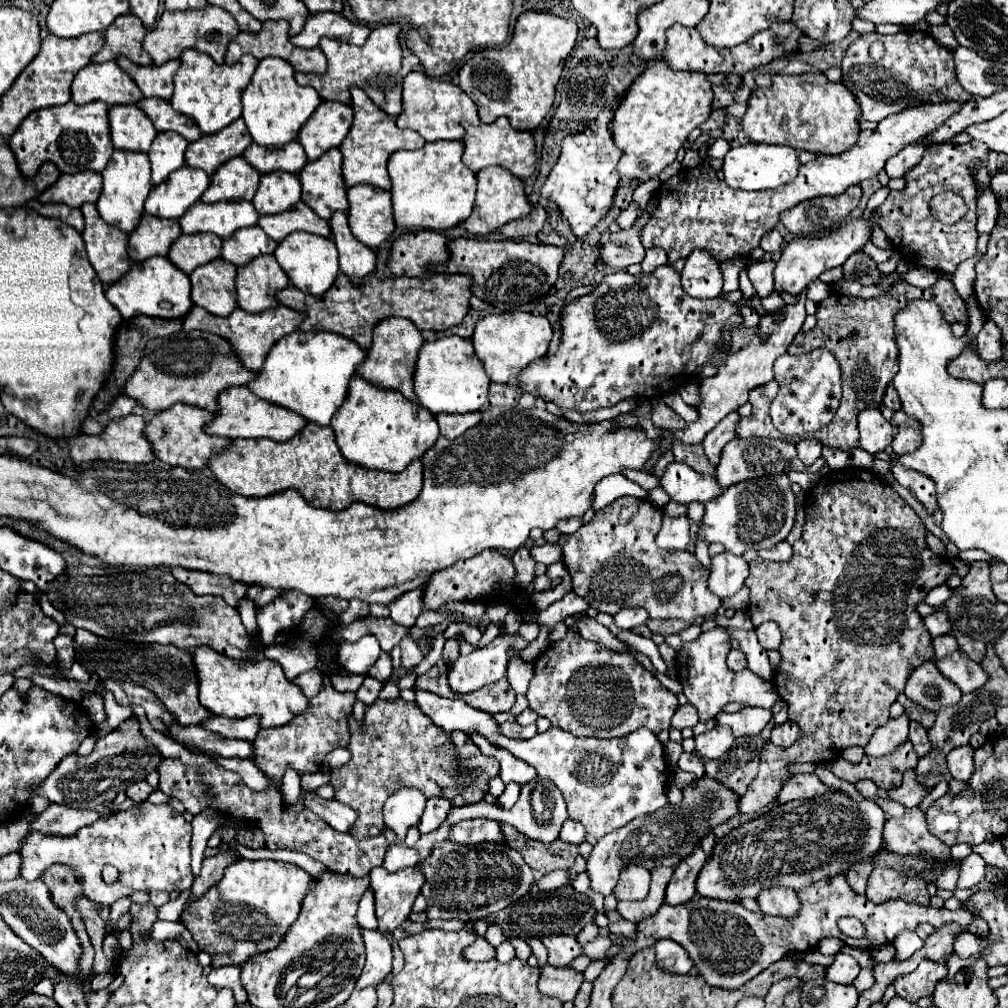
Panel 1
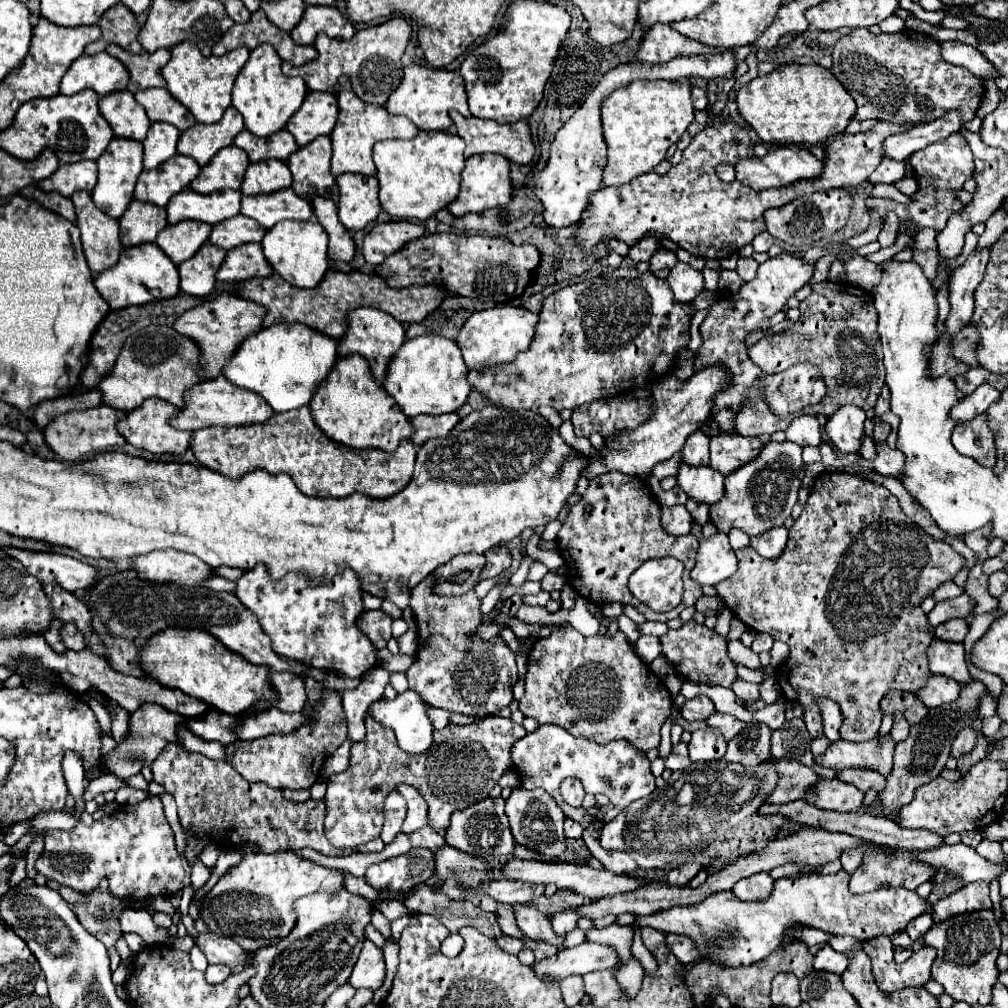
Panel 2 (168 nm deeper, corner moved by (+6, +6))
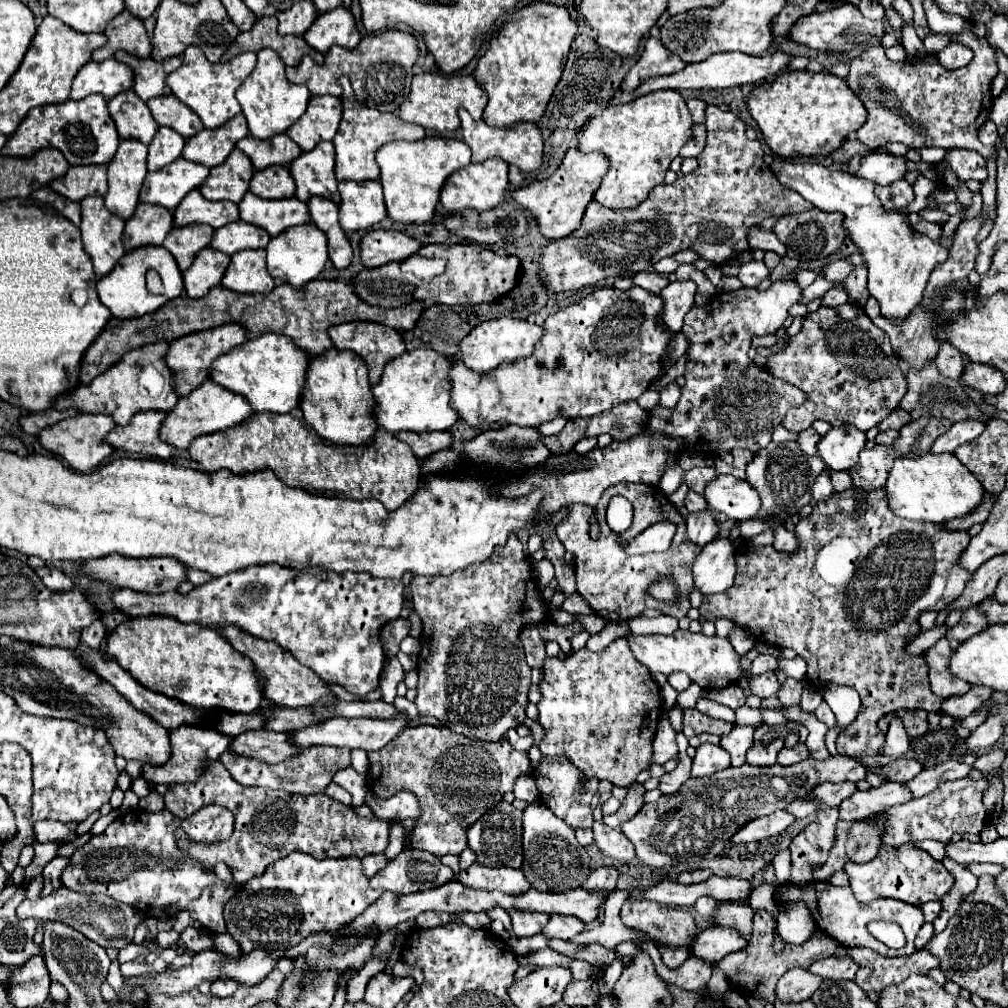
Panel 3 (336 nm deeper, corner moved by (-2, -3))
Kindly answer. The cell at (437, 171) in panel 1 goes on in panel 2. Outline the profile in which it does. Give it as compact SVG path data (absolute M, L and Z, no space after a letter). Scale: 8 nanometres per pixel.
M420 131L414 139L386 139L386 141L378 141L374 145L374 163L376 163L376 179L380 181L380 191L378 191L378 197L380 197L380 205L386 213L390 213L392 217L398 217L398 219L418 219L418 221L426 221L430 217L434 217L440 209L444 209L450 201L454 201L454 197L458 195L460 191L460 171L464 169L464 141L454 135L454 133L448 133L448 131Z

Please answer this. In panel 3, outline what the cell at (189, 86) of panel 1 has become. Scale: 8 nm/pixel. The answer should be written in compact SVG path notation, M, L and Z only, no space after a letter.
M188 46L182 54L182 66L174 70L172 74L168 74L166 84L172 88L174 96L178 96L188 108L192 108L200 116L204 128L220 128L222 124L226 124L230 118L234 118L240 112L240 104L234 92L248 78L254 66L256 66L254 52L244 52L226 64L220 64L220 62L210 64L200 48Z

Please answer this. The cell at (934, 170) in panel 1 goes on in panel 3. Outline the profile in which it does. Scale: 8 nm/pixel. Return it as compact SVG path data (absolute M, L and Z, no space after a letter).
M948 150L948 154L942 160L944 168L936 168L938 176L944 176L944 170L952 170L958 180L966 182L966 180L986 180L988 172L986 172L986 160L976 154L974 150Z

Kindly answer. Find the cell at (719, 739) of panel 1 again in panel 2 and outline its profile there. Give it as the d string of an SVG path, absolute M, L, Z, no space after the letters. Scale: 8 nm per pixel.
M706 727L692 733L692 741L688 743L692 761L716 761L726 753L726 741L722 733L714 727Z

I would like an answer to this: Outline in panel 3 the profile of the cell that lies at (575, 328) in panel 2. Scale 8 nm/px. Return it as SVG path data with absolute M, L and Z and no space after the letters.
M640 286L630 290L618 288L598 288L580 302L558 310L544 322L544 336L530 358L522 362L510 362L510 366L496 366L486 374L474 374L460 360L452 362L450 382L452 382L452 402L454 410L470 426L484 424L516 424L538 428L558 416L562 418L588 418L606 412L622 402L636 400L646 392L646 388L662 374L662 356L674 336L674 332L664 326L664 300L660 294L652 294Z

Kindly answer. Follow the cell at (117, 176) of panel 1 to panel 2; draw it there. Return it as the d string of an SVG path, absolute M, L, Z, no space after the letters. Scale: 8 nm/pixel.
M114 137L96 163L98 163L98 183L92 191L92 199L96 207L102 209L106 215L120 219L128 203L134 199L134 185L138 175L142 173L142 143L134 139Z

